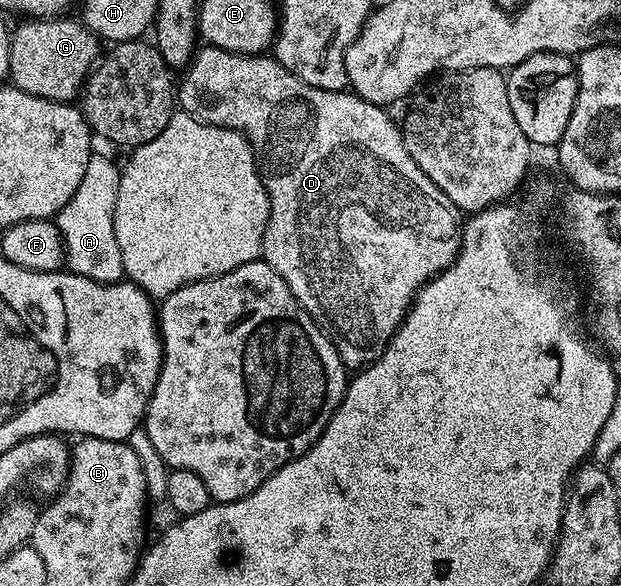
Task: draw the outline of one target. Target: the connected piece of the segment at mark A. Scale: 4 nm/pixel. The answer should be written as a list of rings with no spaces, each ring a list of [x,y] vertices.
[[[93,153],[86,161],[86,173],[82,173],[82,182],[74,189],[74,197],[54,216],[56,228],[62,233],[64,257],[67,270],[99,283],[119,283],[125,278],[122,265],[122,249],[118,249],[118,237],[114,237],[114,205],[118,205],[118,185],[121,168],[115,167],[106,156]]]

